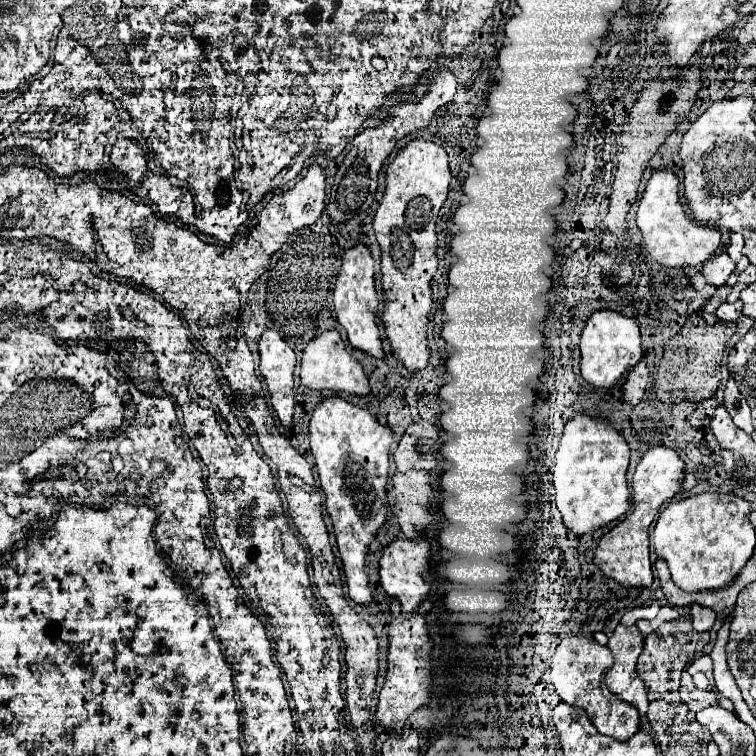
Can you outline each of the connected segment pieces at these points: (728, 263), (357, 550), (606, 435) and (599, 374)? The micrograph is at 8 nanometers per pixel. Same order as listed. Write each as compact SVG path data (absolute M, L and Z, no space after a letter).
M726 252L720 254L720 256L710 258L702 266L702 274L704 274L706 282L712 284L712 286L722 286L732 272L734 272L734 262L730 260L730 256Z
M326 396L314 408L308 430L312 456L316 458L320 484L326 494L326 508L332 518L340 560L344 564L348 596L358 604L368 604L372 602L372 592L364 572L364 556L370 540L388 516L386 482L392 430L380 424L368 410L358 408L340 396Z
M578 410L566 424L554 466L554 496L564 524L574 534L588 534L624 516L630 508L626 470L630 446L606 418Z
M614 310L594 312L582 330L580 352L582 352L580 372L588 384L598 386L598 388L618 386L628 378L636 362L642 360L640 330L632 318L626 318Z

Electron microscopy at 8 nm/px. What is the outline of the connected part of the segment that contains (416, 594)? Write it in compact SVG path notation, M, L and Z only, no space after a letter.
M418 534L412 540L394 538L382 554L379 561L379 584L390 597L395 597L402 604L402 610L414 612L416 606L432 588L430 580L430 544Z

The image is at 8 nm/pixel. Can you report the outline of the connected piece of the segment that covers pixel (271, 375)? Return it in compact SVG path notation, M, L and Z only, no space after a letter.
M266 328L258 340L260 372L266 378L270 402L284 426L290 426L294 412L294 350L272 328Z

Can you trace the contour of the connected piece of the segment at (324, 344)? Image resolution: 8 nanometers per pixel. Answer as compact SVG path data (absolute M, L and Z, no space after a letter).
M336 328L324 330L322 334L314 336L308 346L302 352L302 364L300 364L300 380L304 386L312 390L334 390L334 392L348 392L348 394L368 394L368 378L364 374L362 364L352 356L352 352L346 350L346 344Z

